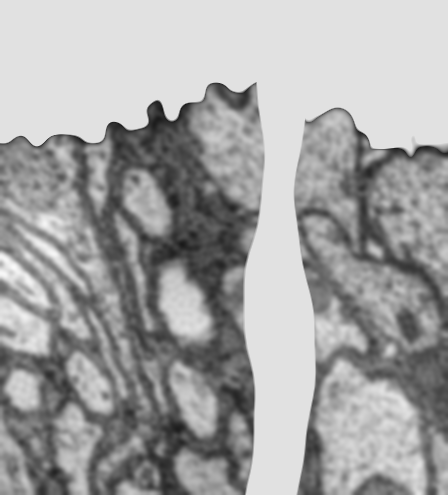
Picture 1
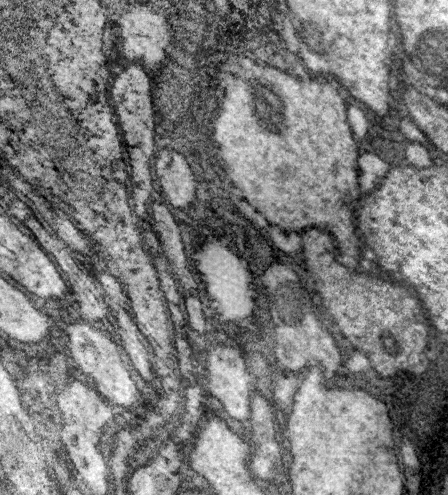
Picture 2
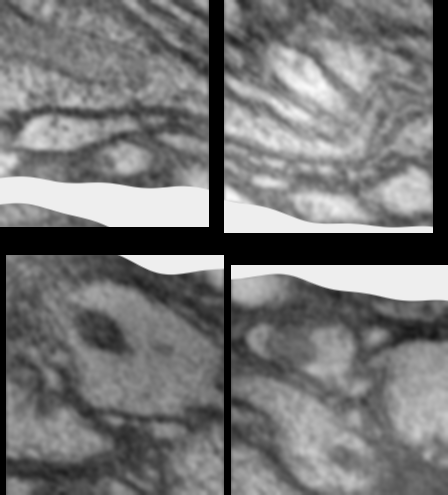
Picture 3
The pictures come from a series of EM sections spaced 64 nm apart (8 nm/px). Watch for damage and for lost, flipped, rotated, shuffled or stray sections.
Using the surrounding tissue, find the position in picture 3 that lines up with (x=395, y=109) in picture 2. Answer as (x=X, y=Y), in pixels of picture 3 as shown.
(x=101, y=458)

